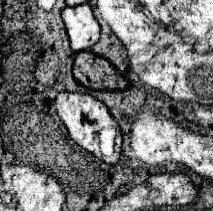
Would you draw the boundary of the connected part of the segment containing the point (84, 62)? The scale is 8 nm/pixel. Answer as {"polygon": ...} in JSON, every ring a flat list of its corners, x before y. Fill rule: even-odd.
{"polygon":[[83,51,75,55,73,77,87,89,111,89,111,91,125,91,129,81,103,57]]}

